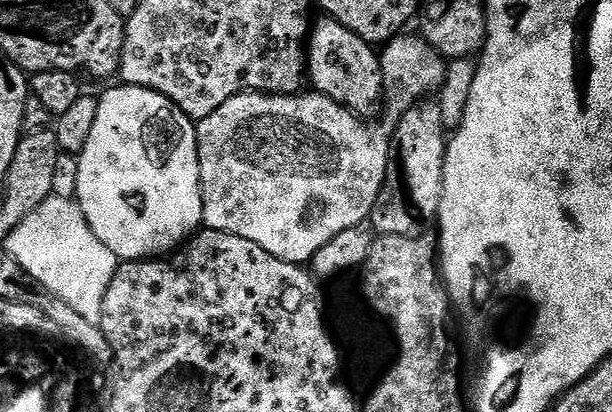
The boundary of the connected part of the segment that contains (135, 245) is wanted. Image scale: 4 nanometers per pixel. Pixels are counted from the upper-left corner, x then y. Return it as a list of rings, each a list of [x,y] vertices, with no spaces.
[[[116,84],[113,90],[106,91],[104,95],[100,94],[98,99],[94,126],[85,142],[84,150],[78,155],[75,201],[79,202],[80,210],[86,216],[88,227],[92,229],[94,236],[98,236],[98,240],[102,240],[102,244],[106,244],[106,248],[110,248],[110,252],[114,252],[117,259],[139,262],[167,255],[181,244],[187,243],[201,229],[204,220],[204,183],[200,180],[200,143],[196,136],[197,123],[165,94],[159,94],[156,90],[148,90],[145,86]]]

